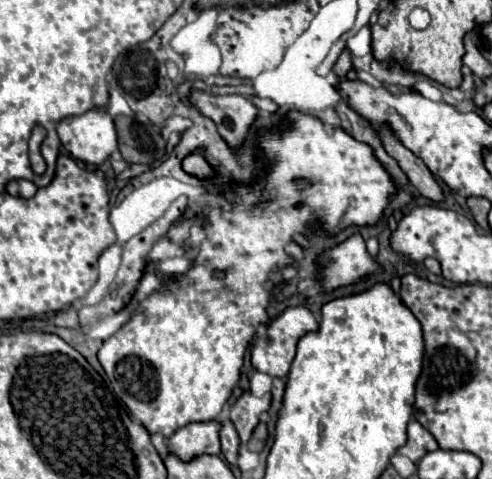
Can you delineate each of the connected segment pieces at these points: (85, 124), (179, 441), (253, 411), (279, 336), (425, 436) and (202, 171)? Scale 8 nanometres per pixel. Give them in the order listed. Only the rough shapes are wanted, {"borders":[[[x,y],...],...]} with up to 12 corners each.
{"borders":[[[106,109],[64,117],[66,153],[102,165],[118,149]],[[218,421],[184,425],[168,437],[182,461],[220,455]],[[250,391],[230,409],[240,445],[246,445],[260,415],[270,409],[270,393]],[[306,307],[284,309],[252,347],[252,365],[286,377],[302,335],[318,331]],[[418,421],[408,423],[408,441],[398,453],[418,463],[438,449]],[[200,153],[184,159],[186,173],[200,179],[212,177],[212,169]]]}

